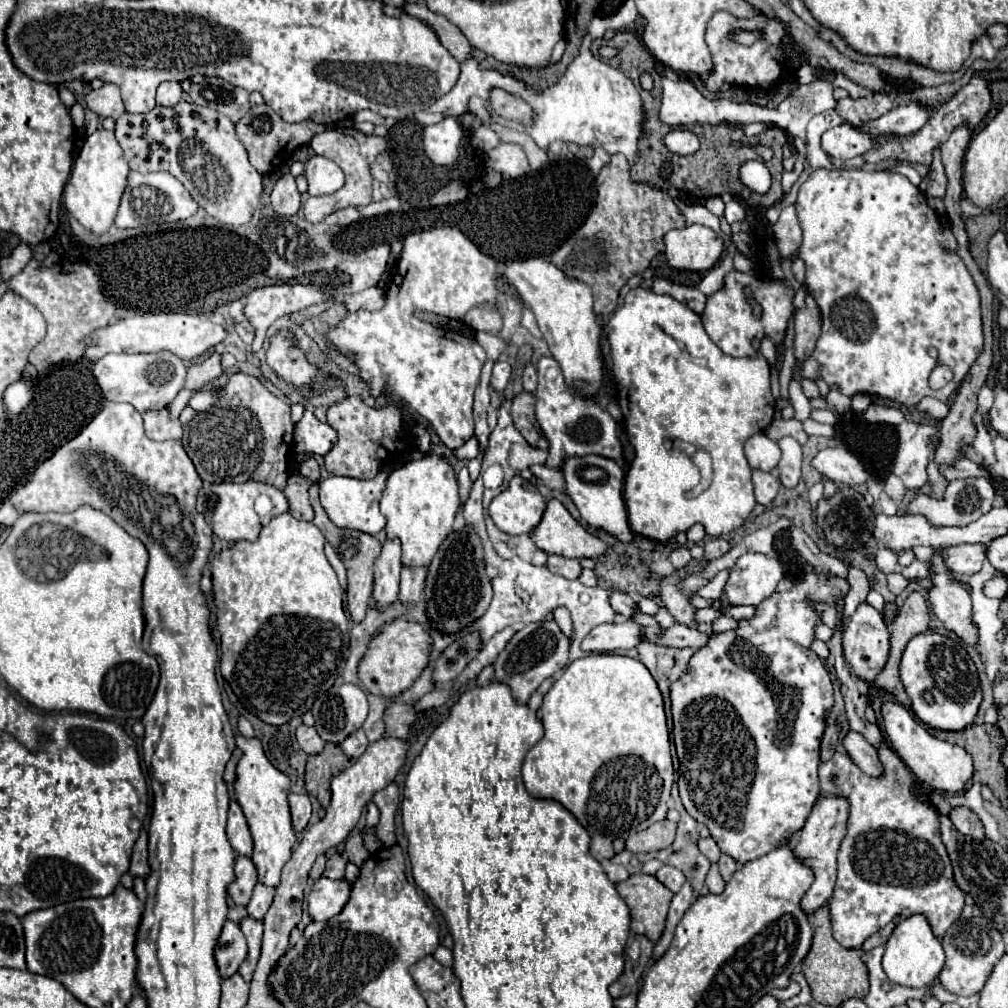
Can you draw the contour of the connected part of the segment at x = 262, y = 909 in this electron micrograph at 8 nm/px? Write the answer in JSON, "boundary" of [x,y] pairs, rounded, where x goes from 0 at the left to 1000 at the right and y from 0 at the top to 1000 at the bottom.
{"boundary":[[[255,876],[253,882],[251,882],[251,890],[249,890],[247,898],[245,898],[245,906],[247,906],[247,910],[259,914],[259,912],[263,910],[265,902],[269,900],[271,888],[273,888],[273,882],[271,882],[271,880],[263,880],[263,878]]]}

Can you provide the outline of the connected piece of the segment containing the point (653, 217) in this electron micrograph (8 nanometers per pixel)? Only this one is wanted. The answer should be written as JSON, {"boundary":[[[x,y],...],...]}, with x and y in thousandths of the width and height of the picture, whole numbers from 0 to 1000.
{"boundary":[[[616,152],[608,154],[604,162],[596,168],[592,174],[592,197],[590,205],[586,207],[580,221],[547,253],[547,261],[553,263],[564,277],[572,277],[582,281],[588,287],[590,293],[590,311],[592,313],[604,313],[612,307],[612,295],[618,283],[630,273],[636,273],[646,257],[654,251],[658,251],[658,233],[664,227],[680,225],[680,215],[674,211],[670,199],[656,188],[644,184],[644,182],[632,182],[626,178],[624,172],[624,160]]]}

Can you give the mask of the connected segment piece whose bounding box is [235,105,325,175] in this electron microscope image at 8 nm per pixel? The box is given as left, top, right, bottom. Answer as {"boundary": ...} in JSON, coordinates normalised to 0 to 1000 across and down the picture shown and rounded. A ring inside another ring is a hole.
{"boundary":[[[255,104],[255,106],[249,106],[245,116],[241,116],[235,124],[235,136],[237,140],[243,144],[245,152],[247,152],[247,160],[249,164],[259,172],[269,172],[271,168],[275,168],[283,158],[289,156],[289,152],[295,148],[295,146],[301,146],[301,144],[307,144],[311,134],[313,132],[318,132],[322,126],[320,124],[314,124],[313,120],[299,120],[299,122],[285,122],[281,120],[267,104]]]}

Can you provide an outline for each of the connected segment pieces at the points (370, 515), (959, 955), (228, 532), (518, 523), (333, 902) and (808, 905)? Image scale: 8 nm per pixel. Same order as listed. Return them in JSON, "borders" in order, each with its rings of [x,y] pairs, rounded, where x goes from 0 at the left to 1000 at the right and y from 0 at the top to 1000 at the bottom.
{"borders":[[[[380,465],[372,475],[366,475],[366,477],[334,473],[334,471],[320,475],[316,481],[316,495],[318,495],[318,501],[324,507],[326,515],[338,525],[354,525],[354,527],[360,527],[366,531],[374,531],[382,523],[382,517],[384,517],[380,513],[380,509],[376,507],[376,495],[382,485],[382,479],[386,475],[386,469],[388,469],[388,465]]],[[[963,910],[963,912],[951,912],[943,922],[939,922],[936,930],[936,941],[939,947],[939,953],[932,965],[934,977],[947,987],[969,987],[977,973],[981,971],[985,959],[997,945],[995,932],[989,922],[977,912],[977,910]]],[[[245,477],[245,479],[201,479],[201,483],[195,489],[195,507],[203,513],[203,517],[209,521],[211,529],[217,535],[223,537],[253,537],[257,531],[257,525],[261,523],[261,513],[255,511],[251,505],[251,499],[257,491],[265,491],[271,499],[269,511],[283,509],[287,505],[287,497],[281,491],[281,487],[273,485],[271,481],[257,479],[257,477]]],[[[513,471],[505,483],[487,497],[485,511],[499,529],[525,531],[537,519],[541,501],[533,483]]],[[[316,870],[305,888],[307,908],[313,914],[326,914],[336,908],[348,890],[346,876],[334,876],[324,870]]],[[[813,791],[811,799],[807,801],[805,809],[799,814],[799,820],[793,824],[793,828],[785,836],[785,844],[793,856],[803,860],[809,868],[807,878],[803,884],[795,890],[795,902],[801,908],[807,908],[811,902],[818,900],[820,894],[826,888],[828,872],[830,872],[830,842],[834,838],[834,832],[838,830],[838,814],[840,814],[840,795],[834,791]]]]}

